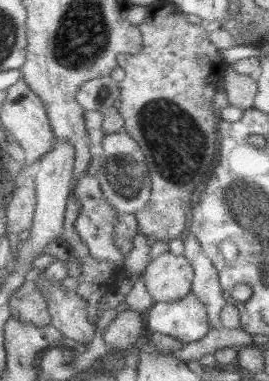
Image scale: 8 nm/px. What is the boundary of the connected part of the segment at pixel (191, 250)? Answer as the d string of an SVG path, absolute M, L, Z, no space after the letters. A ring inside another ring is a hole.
M189 230L184 245L183 257L194 270L192 293L198 299L201 299L206 306L210 328L221 330L223 323L221 323L219 313L226 305L226 300L219 284L217 269L211 263L211 260L201 252L197 237Z

